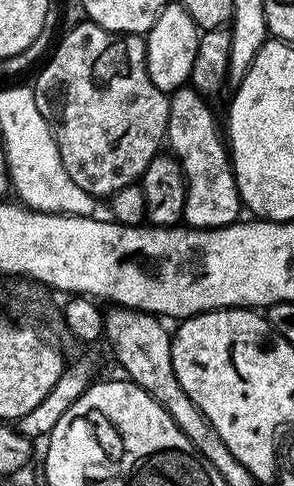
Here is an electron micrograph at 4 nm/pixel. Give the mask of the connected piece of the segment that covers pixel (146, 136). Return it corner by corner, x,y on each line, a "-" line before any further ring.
91,21
69,26
67,30
56,52
54,47
39,68
40,76
32,87
34,101
38,101
38,113
50,125
70,181
91,195
111,197
118,189
131,187
141,179
146,165
161,150
168,134
169,96
150,81
148,48
141,36
107,31

